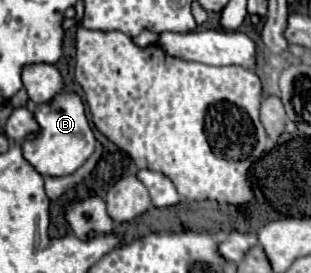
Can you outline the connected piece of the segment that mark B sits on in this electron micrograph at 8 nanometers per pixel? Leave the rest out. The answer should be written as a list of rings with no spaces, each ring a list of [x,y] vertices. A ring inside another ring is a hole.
[[[70,92],[56,94],[50,104],[38,106],[38,110],[34,112],[34,118],[42,126],[42,132],[36,138],[26,140],[22,144],[22,150],[24,150],[26,162],[44,178],[74,174],[94,152],[96,138],[90,128],[90,122],[86,120],[84,104],[76,94],[70,94]]]

